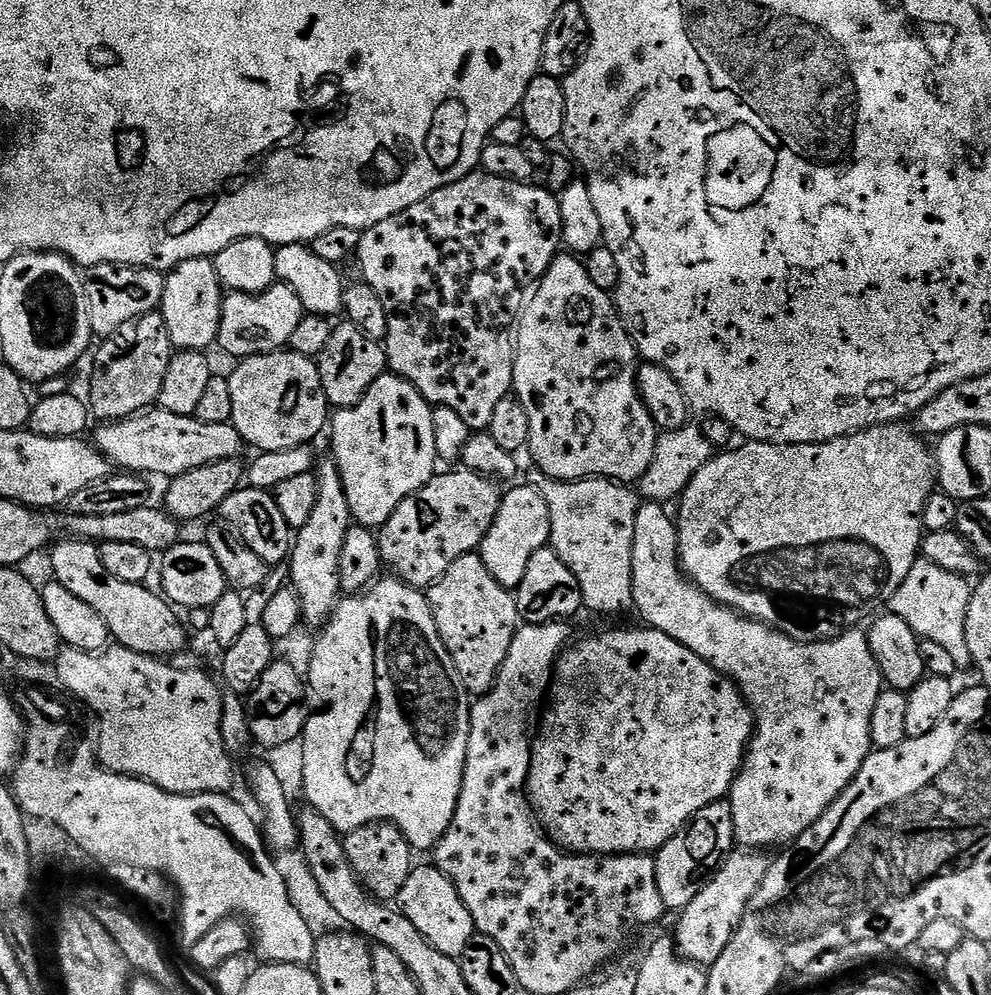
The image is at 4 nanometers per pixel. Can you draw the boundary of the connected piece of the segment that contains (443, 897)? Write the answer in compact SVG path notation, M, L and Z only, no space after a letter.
M413 867L406 878L406 886L402 886L400 891L398 908L406 918L410 918L410 922L414 922L414 930L418 930L434 950L442 950L442 954L447 956L459 958L472 937L477 935L476 923L470 910L466 910L466 902L462 902L452 879L442 874L438 867Z

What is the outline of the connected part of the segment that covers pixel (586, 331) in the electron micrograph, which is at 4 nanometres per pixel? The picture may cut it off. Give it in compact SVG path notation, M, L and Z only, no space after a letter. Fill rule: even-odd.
M572 254L557 255L556 261L546 270L546 274L535 285L530 299L525 303L516 330L516 357L514 358L512 386L514 394L522 402L522 406L526 406L526 414L530 418L530 438L528 439L526 452L527 455L532 455L532 460L536 463L533 465L555 480L611 478L628 486L642 479L646 474L646 470L650 470L652 459L656 453L658 429L656 420L650 416L650 410L646 408L640 397L640 391L636 385L637 367L638 353L636 344L632 341L632 335L624 327L623 320L620 319L620 313L616 310L613 297L609 293L598 290L598 286L594 286L590 274L586 274L583 259Z

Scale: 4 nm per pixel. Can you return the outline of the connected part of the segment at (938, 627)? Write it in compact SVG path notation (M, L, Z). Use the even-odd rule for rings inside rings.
M920 558L910 574L906 574L906 582L893 594L890 612L902 618L920 640L939 642L953 656L957 669L971 669L972 655L970 646L966 646L966 610L970 606L972 589L973 585L965 577L950 574L950 570L942 570L942 566L934 566L934 562Z

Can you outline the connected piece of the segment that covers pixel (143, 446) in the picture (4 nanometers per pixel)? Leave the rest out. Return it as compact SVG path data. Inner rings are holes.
M145 410L138 416L129 416L126 420L117 420L115 422L104 422L99 425L100 429L96 432L96 437L94 437L94 443L96 449L106 457L106 459L112 461L113 465L117 469L127 470L132 474L149 474L148 472L153 472L156 476L165 476L165 478L171 478L173 476L181 476L186 474L190 470L198 470L202 466L206 466L210 462L218 462L219 460L235 460L241 454L240 451L245 451L246 445L242 437L238 434L238 430L231 424L207 424L201 420L196 419L195 416L186 416L181 418L178 414L170 414L169 412L163 410Z

